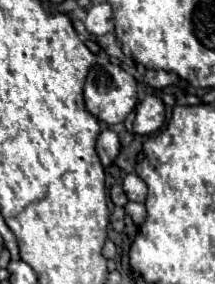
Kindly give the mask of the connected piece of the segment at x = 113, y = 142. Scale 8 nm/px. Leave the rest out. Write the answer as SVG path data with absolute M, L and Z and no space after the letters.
M104 129L100 133L100 137L98 137L96 149L98 149L98 155L100 155L104 167L112 165L116 161L116 157L120 155L120 139L118 139L118 135L112 129Z

